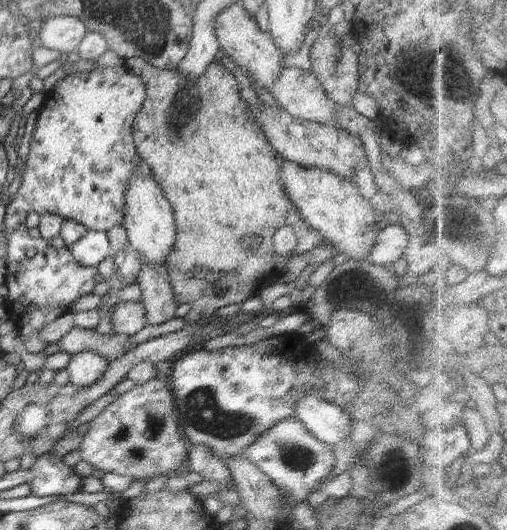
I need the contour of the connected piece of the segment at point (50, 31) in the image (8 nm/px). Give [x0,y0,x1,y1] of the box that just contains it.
[39,16,86,54]

